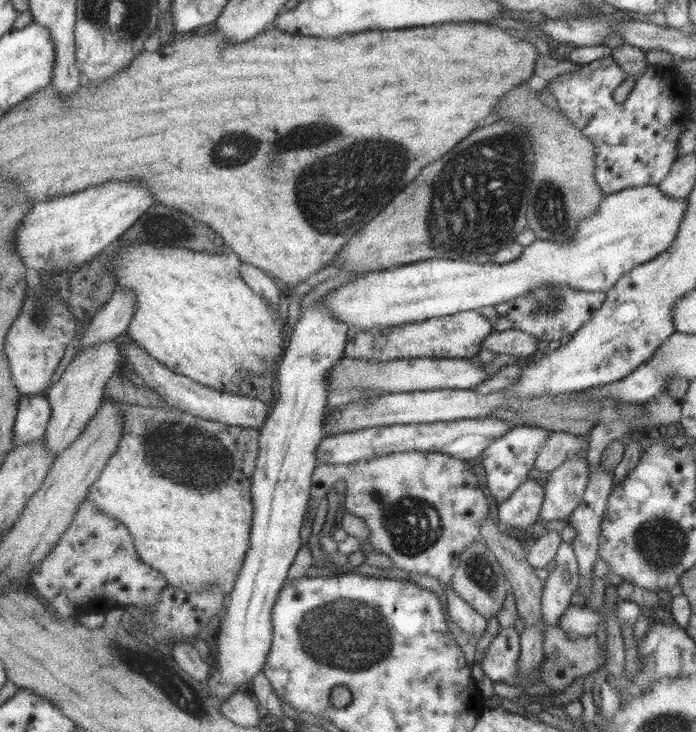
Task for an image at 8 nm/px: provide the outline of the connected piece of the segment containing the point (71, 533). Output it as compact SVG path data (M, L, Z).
M87 498L77 507L74 520L61 533L38 568L29 571L28 580L37 596L45 604L51 604L57 617L72 619L90 612L103 616L119 605L151 608L167 585L159 571L139 560L127 527L101 513Z

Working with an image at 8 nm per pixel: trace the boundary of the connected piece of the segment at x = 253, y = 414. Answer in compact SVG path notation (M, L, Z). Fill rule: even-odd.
M124 338L121 344L123 365L131 366L133 373L143 379L143 383L149 389L153 389L162 400L171 408L187 412L195 417L203 417L204 420L221 422L231 426L259 429L269 414L270 406L249 398L233 393L217 392L207 386L202 386L187 376L176 374L168 370L163 364L156 362L143 348L135 345L132 341Z

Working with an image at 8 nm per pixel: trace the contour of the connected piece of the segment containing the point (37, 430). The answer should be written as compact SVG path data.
M41 394L20 395L18 412L13 424L13 447L43 437L50 420L50 405Z

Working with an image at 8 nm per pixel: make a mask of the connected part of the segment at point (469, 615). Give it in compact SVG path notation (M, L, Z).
M447 582L444 588L449 619L471 636L481 636L487 626L486 619L473 610L465 600L455 594L455 591L451 588L451 582Z

